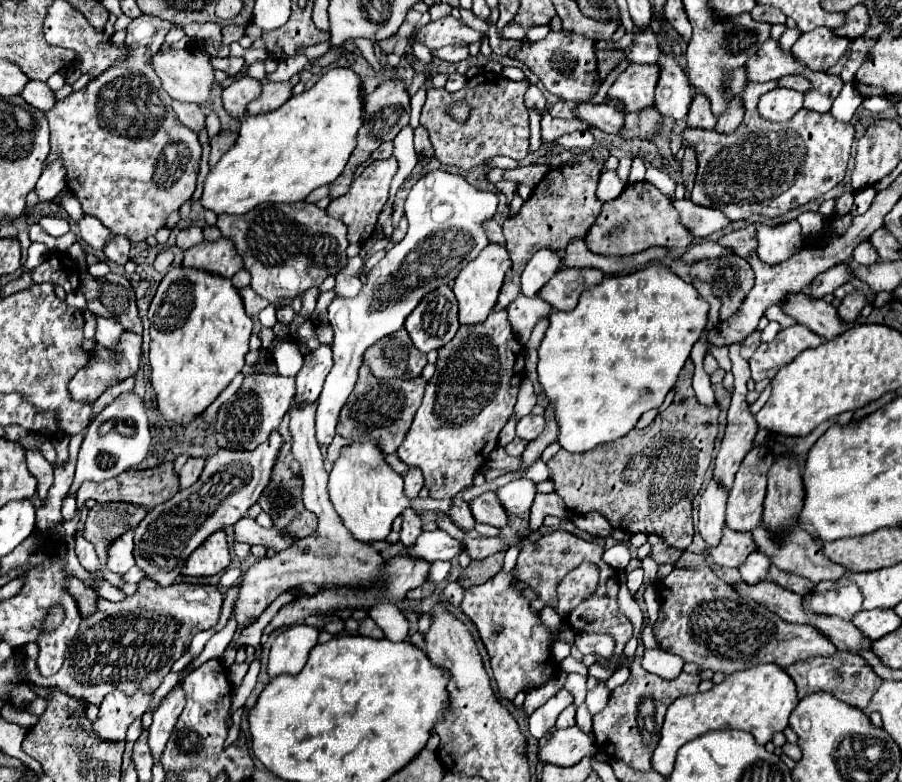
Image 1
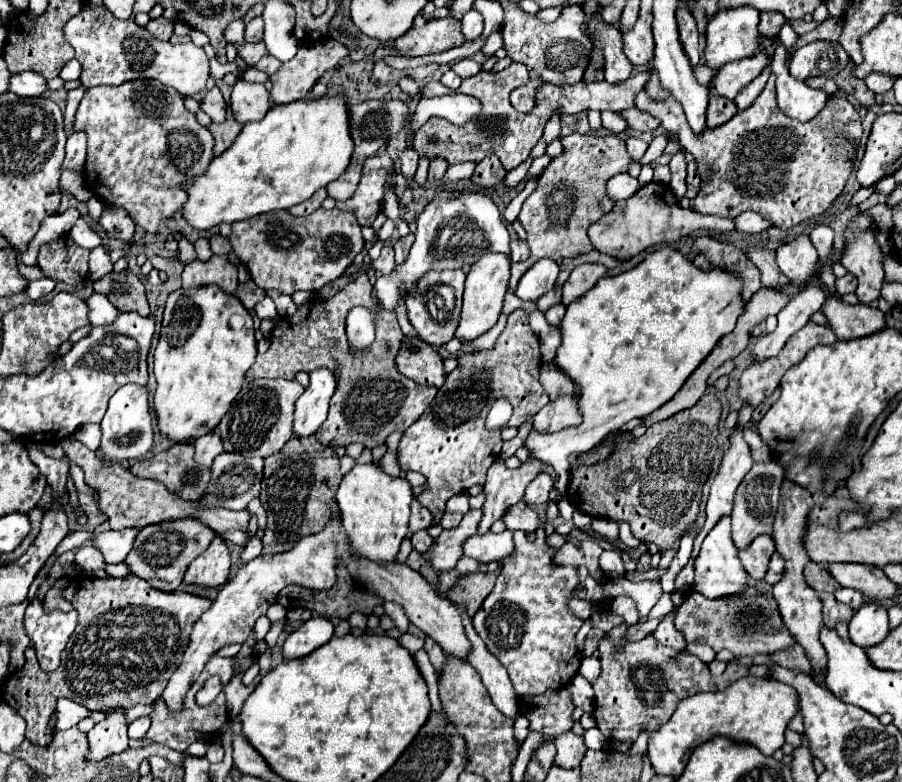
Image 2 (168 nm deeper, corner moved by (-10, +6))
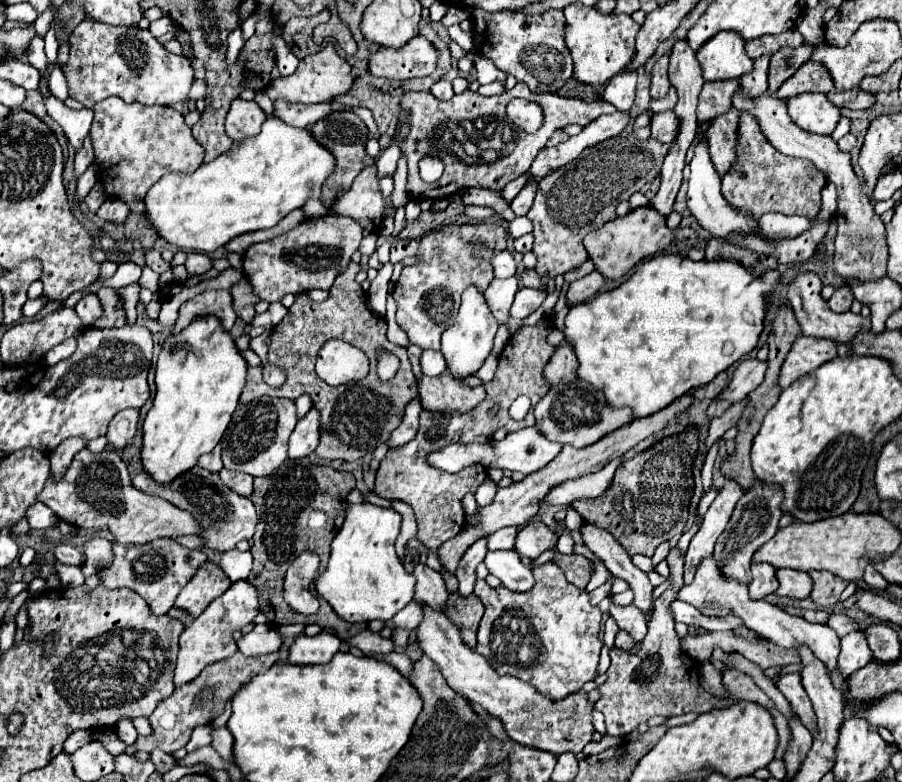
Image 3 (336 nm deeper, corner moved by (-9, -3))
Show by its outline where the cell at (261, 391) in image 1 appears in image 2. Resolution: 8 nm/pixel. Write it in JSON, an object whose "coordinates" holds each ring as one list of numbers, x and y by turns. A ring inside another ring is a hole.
{"coordinates":[[256,379,252,383,246,383,242,393,232,403,232,409,228,409,218,425,224,451,244,453,246,457,270,457,278,453,294,435,292,413,294,403,302,393,304,387,296,379]]}

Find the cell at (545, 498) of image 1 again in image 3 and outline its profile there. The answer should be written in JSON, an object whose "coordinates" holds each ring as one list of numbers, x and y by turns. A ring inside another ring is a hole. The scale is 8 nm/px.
{"coordinates":[[545,562,533,568,535,586,525,594,515,594,505,586,491,588,485,580,476,581,473,593,485,604,485,614,477,630,475,650,487,658,497,674,515,676,523,682,531,682,543,696,551,700,561,700,571,692,577,692,585,682,597,676,597,662,603,644,599,642,599,622,601,610,591,606,589,594,563,578,561,568,555,562]]}

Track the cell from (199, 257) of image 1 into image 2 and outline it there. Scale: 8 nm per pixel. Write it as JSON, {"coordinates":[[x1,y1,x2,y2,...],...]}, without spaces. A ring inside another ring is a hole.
{"coordinates":[[214,255,210,261,188,263,182,273,182,285,184,289,218,285,224,293,234,295,238,285,238,273,236,273,236,267,228,261,228,257]]}

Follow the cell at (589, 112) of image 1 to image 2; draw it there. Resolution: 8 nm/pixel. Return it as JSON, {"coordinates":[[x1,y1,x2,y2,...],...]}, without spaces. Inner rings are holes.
{"coordinates":[[626,109,622,111,622,117,628,121,630,129,636,131,656,131,660,127,660,121,648,113,640,113,638,109]]}

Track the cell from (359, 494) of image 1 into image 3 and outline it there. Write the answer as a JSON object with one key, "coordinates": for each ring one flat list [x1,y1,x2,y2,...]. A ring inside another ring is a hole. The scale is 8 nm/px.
{"coordinates":[[371,502,349,504,345,522,331,542,327,570,315,580,317,592,327,598,333,610,347,622,389,620,413,600,413,574,407,574,397,552,395,540,401,532,401,514]]}

